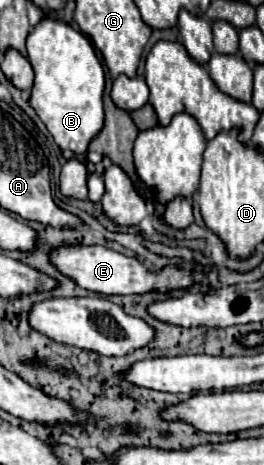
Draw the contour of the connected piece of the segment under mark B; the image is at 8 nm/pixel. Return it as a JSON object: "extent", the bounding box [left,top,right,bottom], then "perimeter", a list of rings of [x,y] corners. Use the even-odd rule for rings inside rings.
{"extent":[26,16,105,154],"perimeter":[[[44,16],[36,26],[32,26],[26,40],[26,50],[34,68],[30,106],[36,110],[62,150],[76,144],[76,154],[84,154],[90,140],[102,130],[104,124],[102,94],[105,72],[94,52],[94,46],[68,22]]]}

